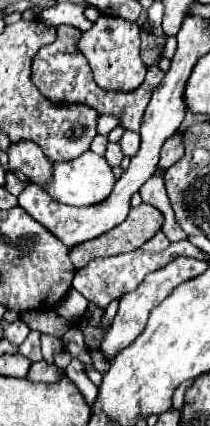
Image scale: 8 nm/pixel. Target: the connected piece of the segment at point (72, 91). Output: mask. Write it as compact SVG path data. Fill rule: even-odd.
M57 26L57 38L55 42L43 46L37 56L33 58L33 66L31 66L31 80L33 84L39 88L39 92L55 102L55 104L83 104L89 106L93 110L97 110L99 114L113 114L119 118L119 126L125 130L139 130L141 124L141 116L147 108L147 102L153 94L153 90L159 86L159 82L163 80L165 72L159 70L157 66L147 66L147 76L143 80L141 86L137 86L135 90L123 92L123 90L105 90L101 86L97 86L97 82L93 80L93 72L91 66L87 62L87 58L83 56L83 52L79 50L79 40L81 40L81 30L73 28L73 26Z

